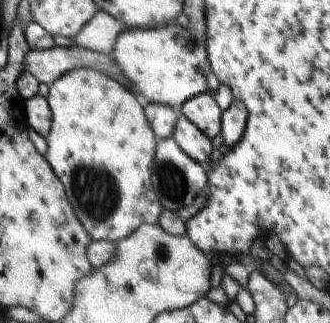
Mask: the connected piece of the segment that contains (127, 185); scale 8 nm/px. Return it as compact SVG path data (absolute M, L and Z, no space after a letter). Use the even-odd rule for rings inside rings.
M78 67L70 72L66 72L66 74L58 78L56 82L49 84L48 88L49 92L46 100L51 108L52 126L48 136L45 137L48 150L44 158L52 167L54 174L56 174L60 182L64 185L67 201L70 202L70 206L74 209L84 230L91 236L91 240L112 241L114 243L129 237L139 226L142 226L142 224L158 225L159 216L162 214L164 208L160 204L151 179L158 138L155 136L154 131L151 129L151 124L146 118L143 109L144 103L140 102L136 94L130 92L113 78L102 74L100 71L89 69L88 67Z

